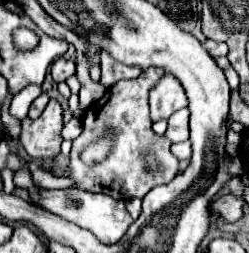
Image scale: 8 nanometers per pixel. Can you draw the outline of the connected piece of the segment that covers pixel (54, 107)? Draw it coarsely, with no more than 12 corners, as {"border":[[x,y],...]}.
{"border":[[50,99],[38,119],[22,119],[20,143],[54,159],[62,143],[62,107]]}

